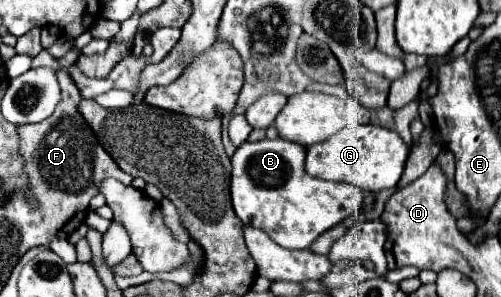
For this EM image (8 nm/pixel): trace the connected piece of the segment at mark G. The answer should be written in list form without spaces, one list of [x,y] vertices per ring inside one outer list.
[[[359,125],[359,127],[345,127],[327,141],[307,147],[305,171],[317,179],[351,183],[361,191],[377,193],[397,185],[405,169],[407,157],[409,157],[409,147],[395,131],[377,125]]]

